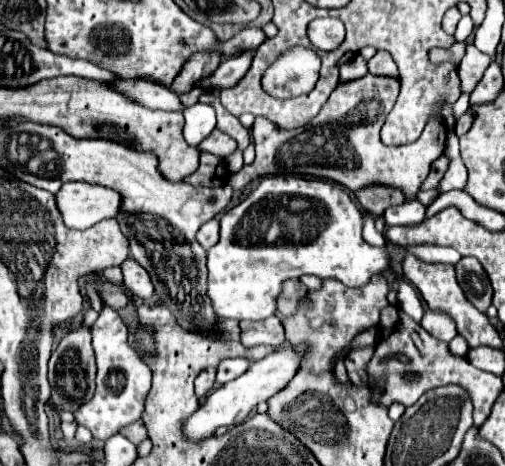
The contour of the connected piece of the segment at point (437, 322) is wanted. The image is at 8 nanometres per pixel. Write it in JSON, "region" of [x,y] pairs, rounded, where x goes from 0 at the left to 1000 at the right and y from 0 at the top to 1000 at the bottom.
{"region":[[[844,665],[840,682],[832,691],[832,700],[855,717],[859,725],[875,730],[875,734],[891,734],[905,719],[903,695],[899,687],[891,687],[887,674],[879,670],[859,670],[859,665]]]}

